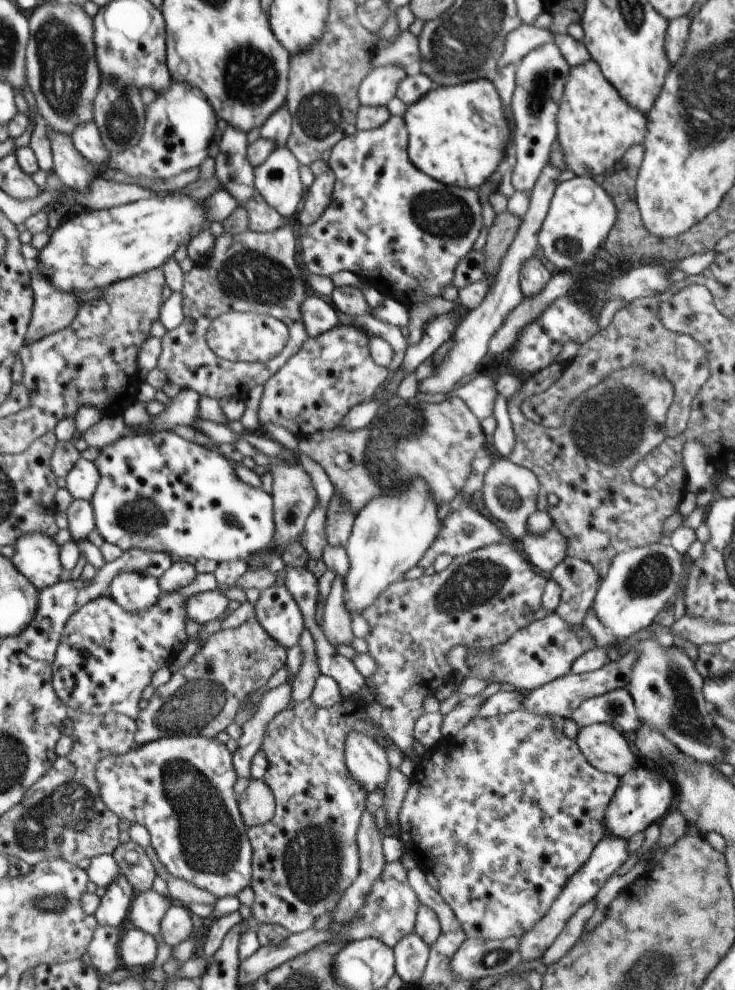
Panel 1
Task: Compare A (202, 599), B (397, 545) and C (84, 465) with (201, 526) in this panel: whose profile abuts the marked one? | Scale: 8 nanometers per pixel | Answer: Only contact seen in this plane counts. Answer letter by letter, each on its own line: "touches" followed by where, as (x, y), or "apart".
A: apart
B: apart
C: touches (98, 480)

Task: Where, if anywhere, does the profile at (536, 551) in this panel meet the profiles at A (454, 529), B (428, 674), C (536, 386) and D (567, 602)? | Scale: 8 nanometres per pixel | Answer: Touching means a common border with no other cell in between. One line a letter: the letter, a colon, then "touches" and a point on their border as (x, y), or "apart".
A: apart
B: touches (537, 569)
C: touches (563, 537)
D: touches (556, 565)

